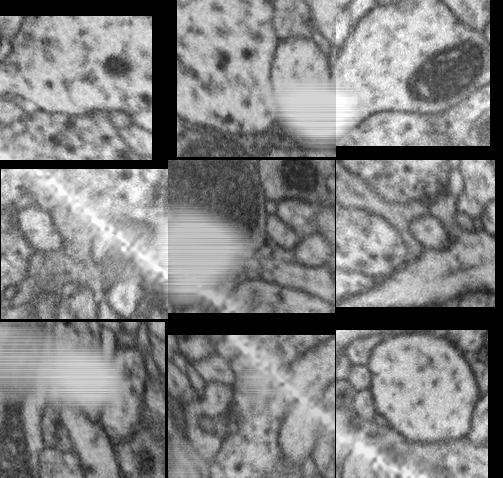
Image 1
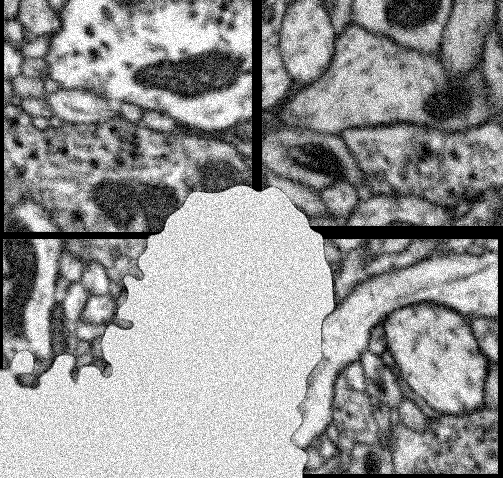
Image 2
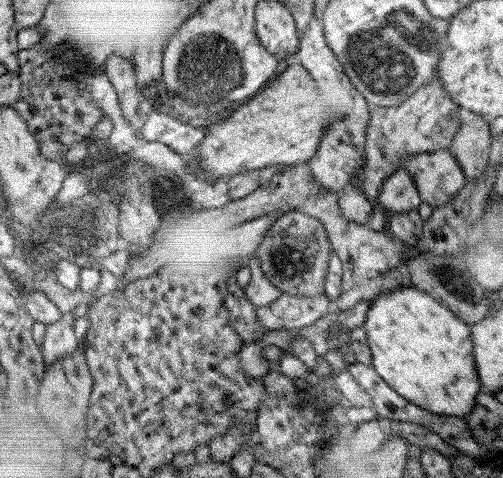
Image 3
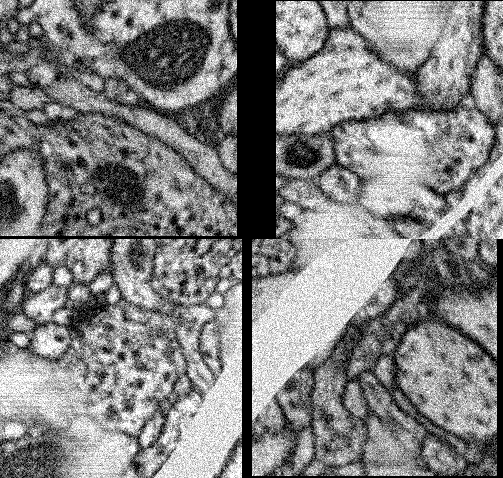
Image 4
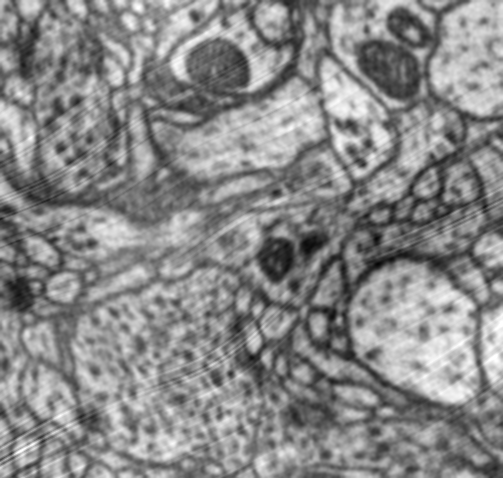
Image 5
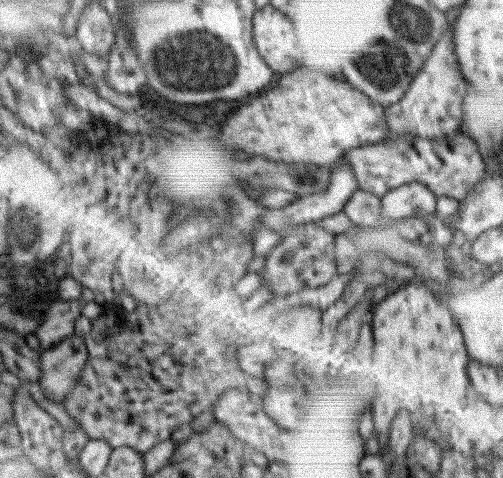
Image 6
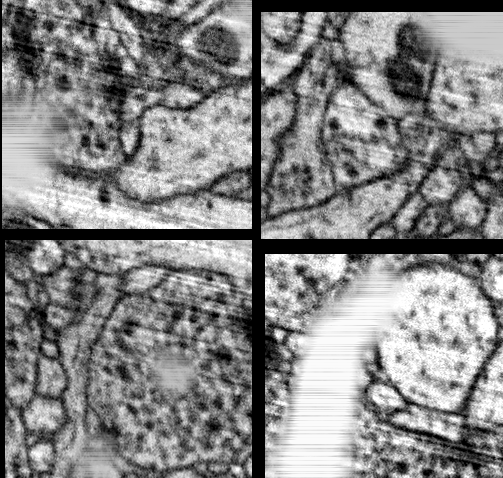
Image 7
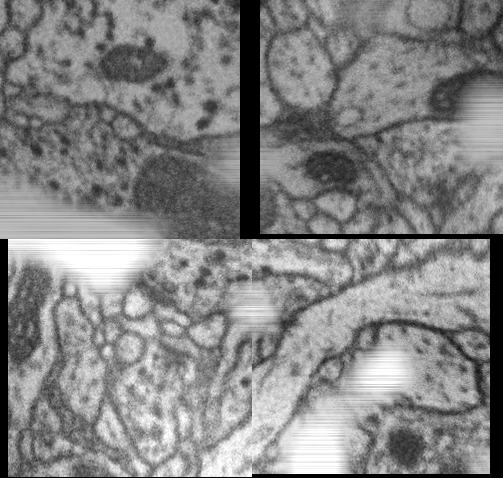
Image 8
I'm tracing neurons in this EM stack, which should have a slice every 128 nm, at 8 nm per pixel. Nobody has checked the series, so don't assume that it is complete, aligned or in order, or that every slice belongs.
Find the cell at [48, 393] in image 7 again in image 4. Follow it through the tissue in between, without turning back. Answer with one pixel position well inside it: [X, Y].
[42, 307]

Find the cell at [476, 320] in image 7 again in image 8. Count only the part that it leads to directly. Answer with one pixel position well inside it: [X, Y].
[422, 364]

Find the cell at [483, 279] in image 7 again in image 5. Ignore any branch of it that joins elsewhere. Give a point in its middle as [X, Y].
[491, 248]

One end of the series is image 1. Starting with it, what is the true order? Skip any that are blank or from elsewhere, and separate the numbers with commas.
1, 8, 2, 4, 6, 3, 5, 7

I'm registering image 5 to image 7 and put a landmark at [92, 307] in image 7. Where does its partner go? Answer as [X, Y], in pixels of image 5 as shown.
[81, 292]

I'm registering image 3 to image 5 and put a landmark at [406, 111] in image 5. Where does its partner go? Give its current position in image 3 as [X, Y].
[395, 111]

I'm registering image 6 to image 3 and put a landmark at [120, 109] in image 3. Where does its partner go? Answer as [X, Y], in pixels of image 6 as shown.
[105, 93]

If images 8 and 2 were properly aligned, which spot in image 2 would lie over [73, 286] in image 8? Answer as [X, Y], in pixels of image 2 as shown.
[64, 287]

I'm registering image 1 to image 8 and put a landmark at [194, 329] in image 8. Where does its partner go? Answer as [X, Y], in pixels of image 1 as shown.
[196, 362]

